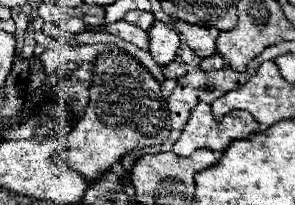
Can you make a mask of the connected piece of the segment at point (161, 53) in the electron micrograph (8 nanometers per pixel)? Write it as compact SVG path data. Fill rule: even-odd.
M154 21L154 25L148 31L150 35L150 55L158 65L168 65L174 61L176 51L180 47L180 37L174 29L170 29L162 21Z

